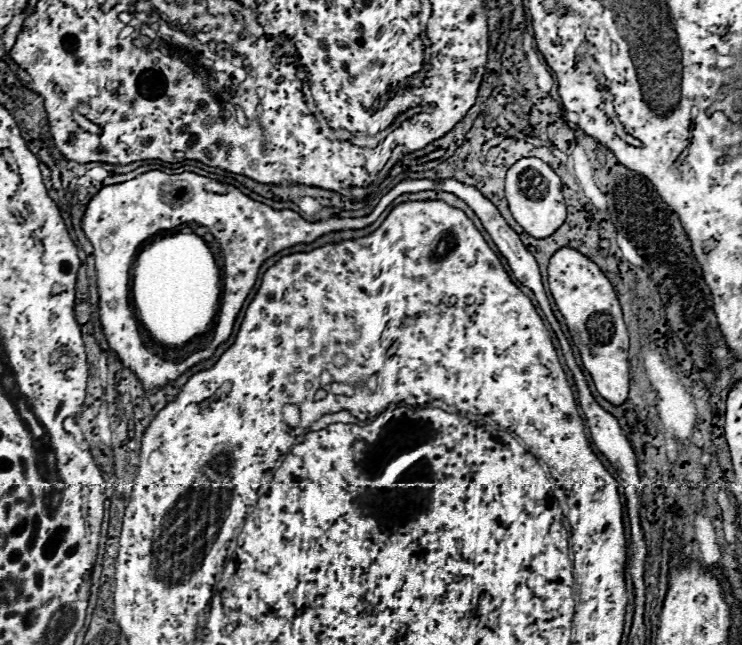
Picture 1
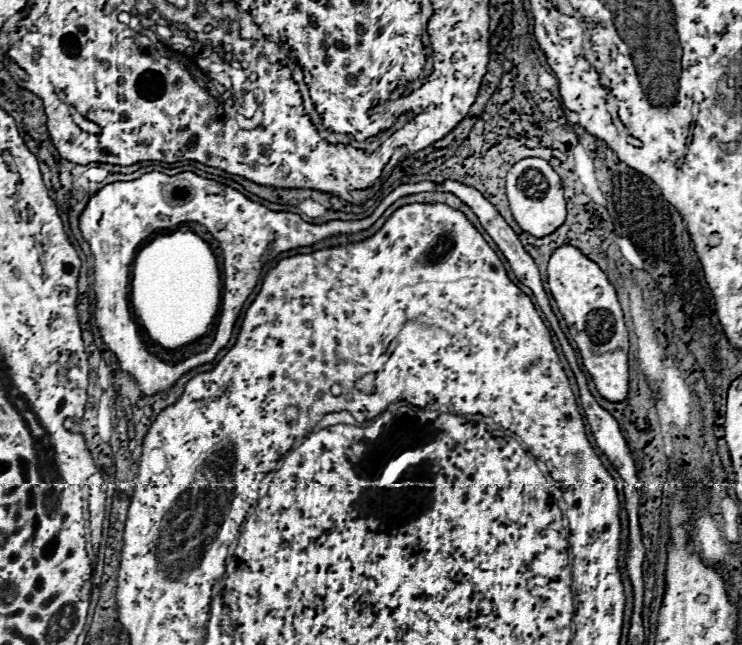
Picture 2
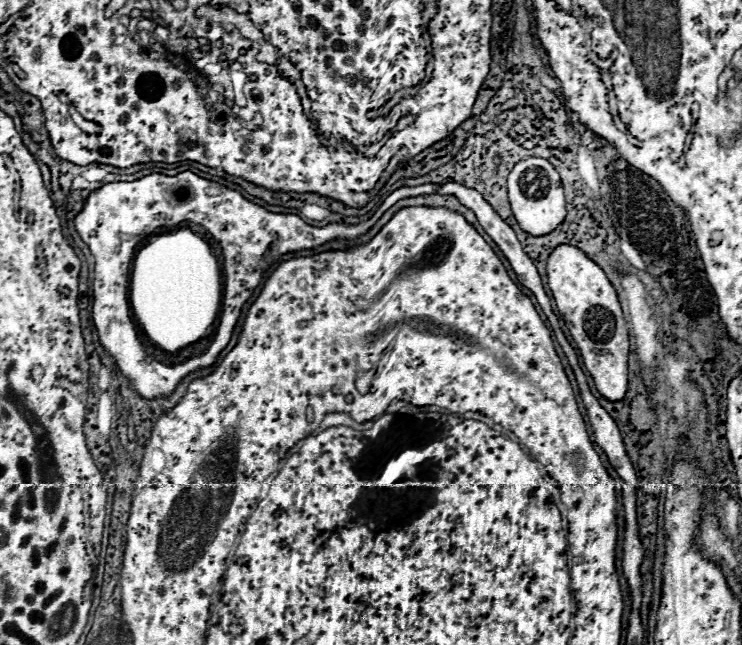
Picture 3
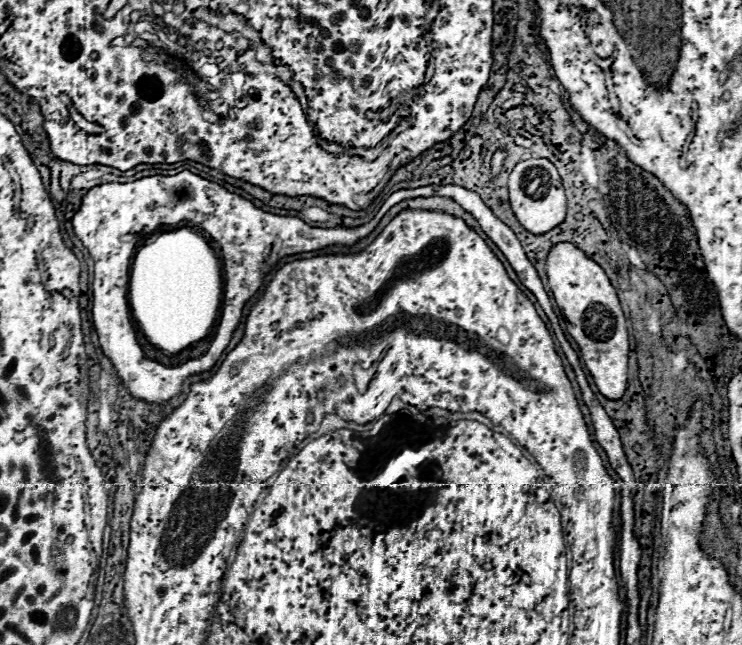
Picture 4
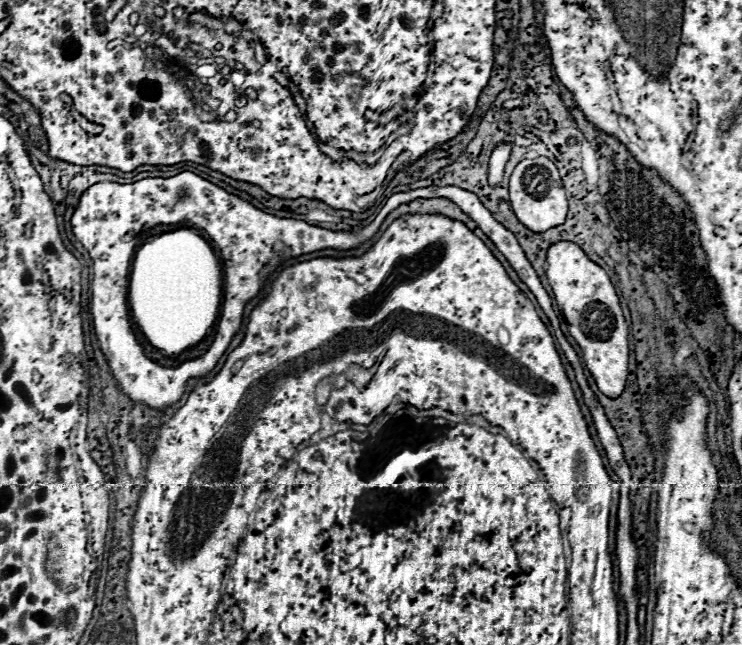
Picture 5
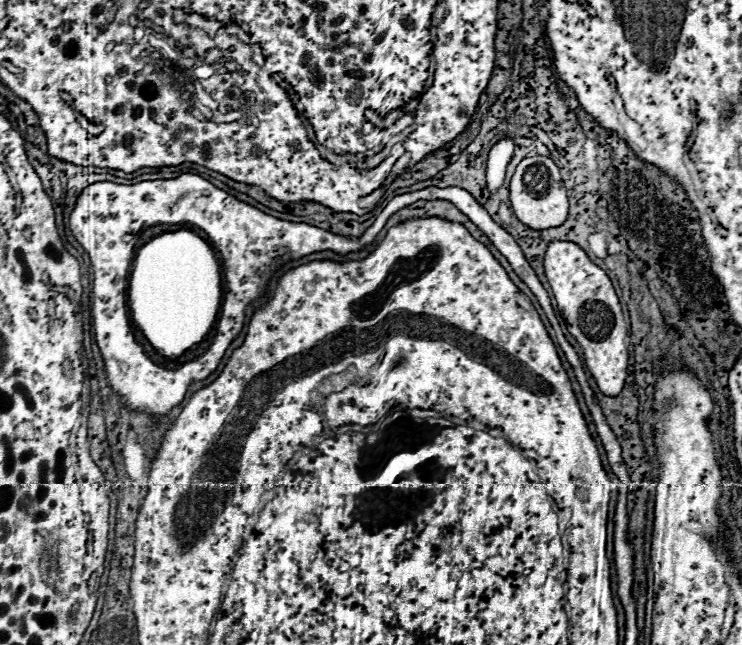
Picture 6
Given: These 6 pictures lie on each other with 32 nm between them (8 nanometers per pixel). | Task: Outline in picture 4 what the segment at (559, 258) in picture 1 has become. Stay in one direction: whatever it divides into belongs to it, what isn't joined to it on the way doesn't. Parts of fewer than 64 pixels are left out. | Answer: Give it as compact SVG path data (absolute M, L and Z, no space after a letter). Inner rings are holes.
M560 242L550 250L546 260L546 274L554 300L566 320L566 328L580 346L584 366L592 374L600 394L610 400L620 400L628 380L630 348L626 320L614 286L610 284L604 270L570 242Z

